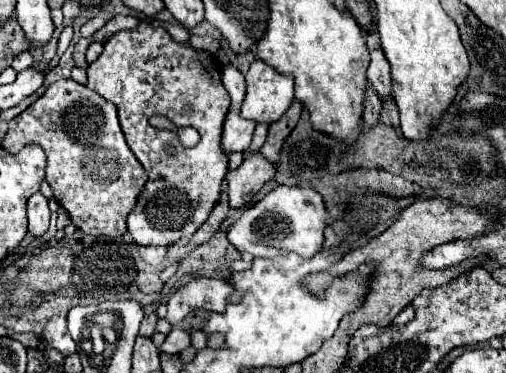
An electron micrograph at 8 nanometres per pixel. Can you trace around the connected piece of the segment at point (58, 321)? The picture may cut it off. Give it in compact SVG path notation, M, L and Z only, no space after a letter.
M60 312L56 316L52 316L46 326L44 326L44 332L42 332L42 340L58 350L62 356L70 356L74 354L78 348L76 348L76 342L72 340L72 336L68 334L68 328L66 328L66 314Z

